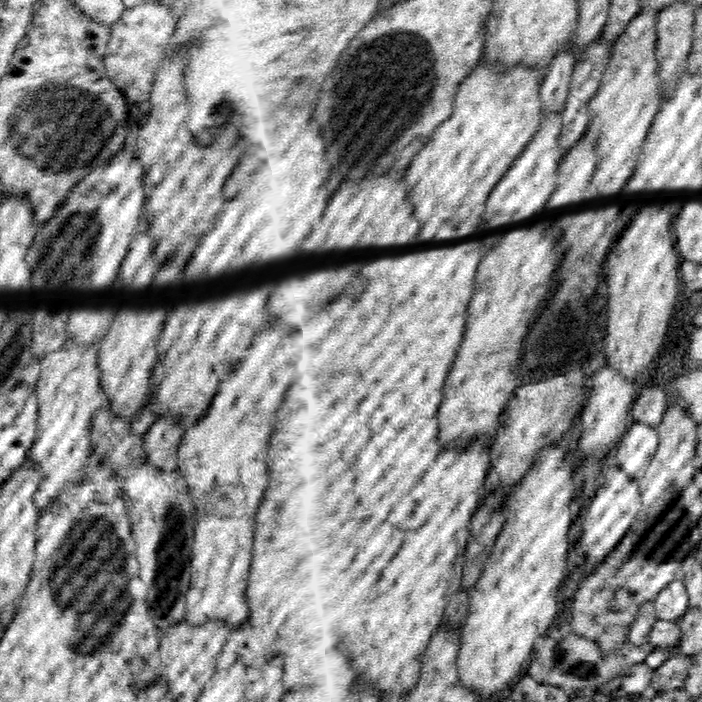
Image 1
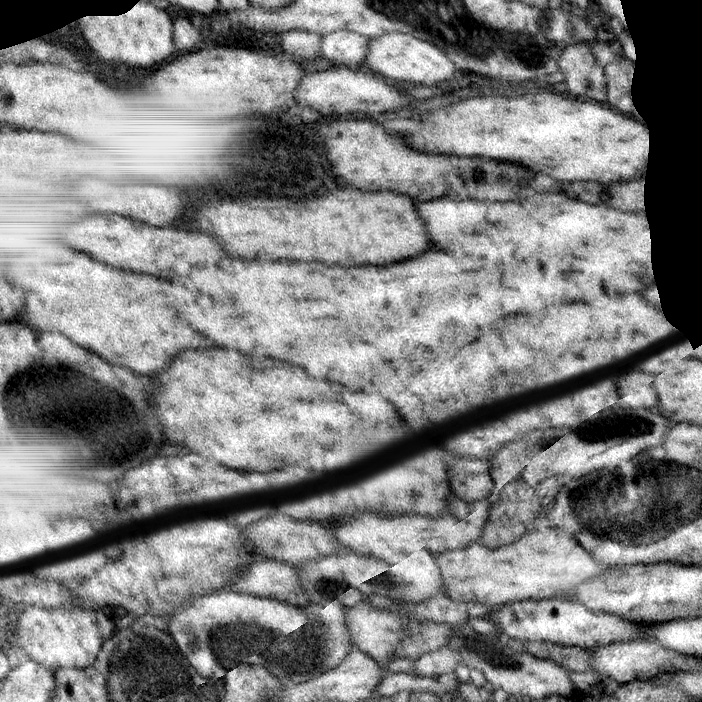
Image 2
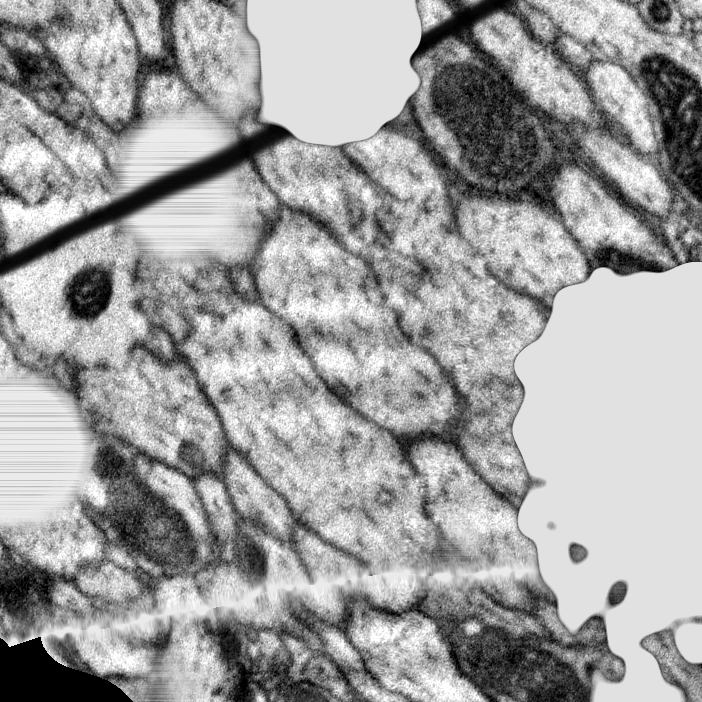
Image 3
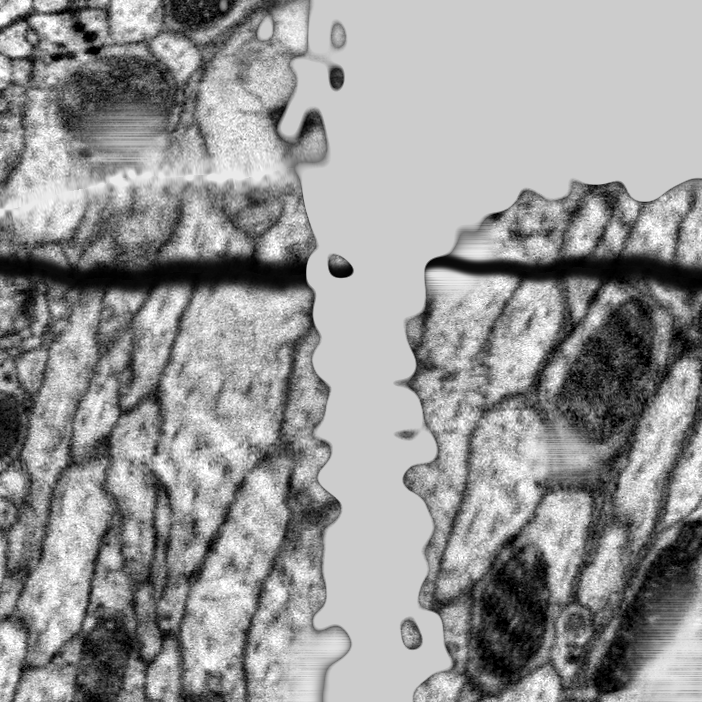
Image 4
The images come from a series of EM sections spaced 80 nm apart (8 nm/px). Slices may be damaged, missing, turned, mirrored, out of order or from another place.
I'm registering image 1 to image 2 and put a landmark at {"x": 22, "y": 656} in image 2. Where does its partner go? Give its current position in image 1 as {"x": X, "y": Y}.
{"x": 127, "y": 10}

